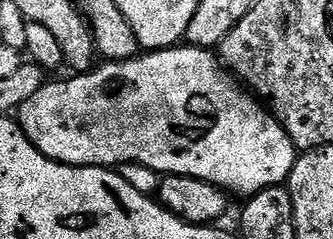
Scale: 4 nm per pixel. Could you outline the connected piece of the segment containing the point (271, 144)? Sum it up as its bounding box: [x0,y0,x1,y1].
[18,45,298,197]

